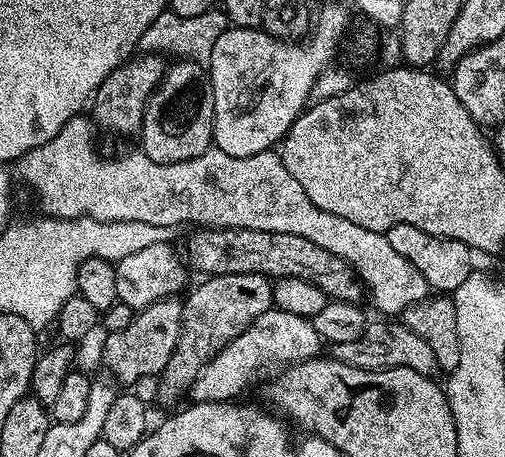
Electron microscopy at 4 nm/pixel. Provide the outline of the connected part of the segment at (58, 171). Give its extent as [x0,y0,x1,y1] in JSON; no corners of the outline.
[17,115,429,315]

